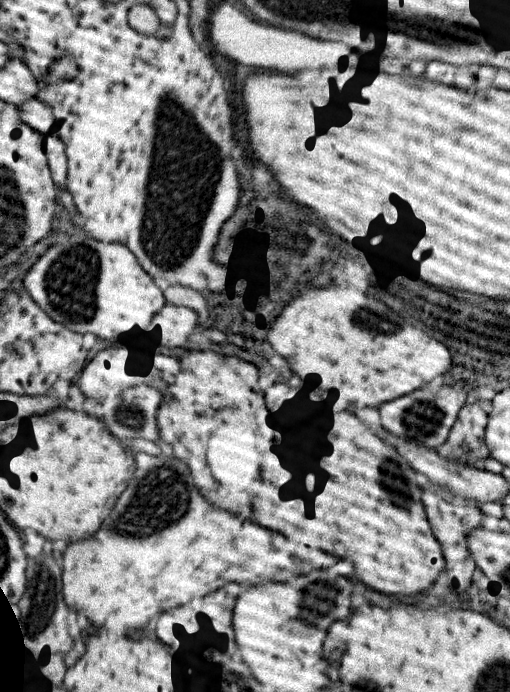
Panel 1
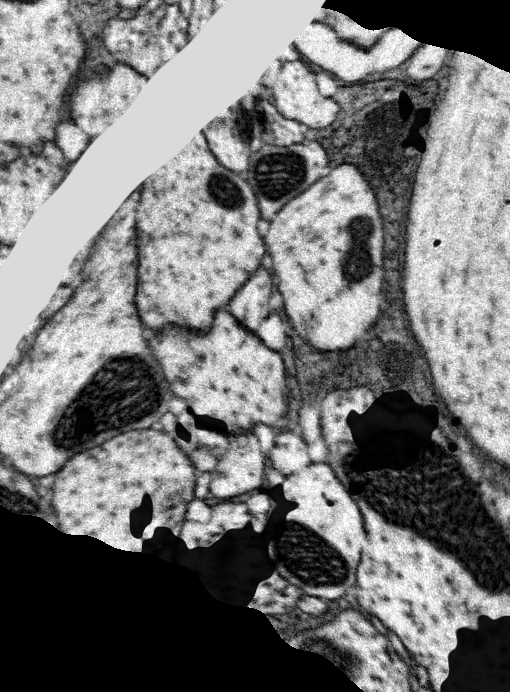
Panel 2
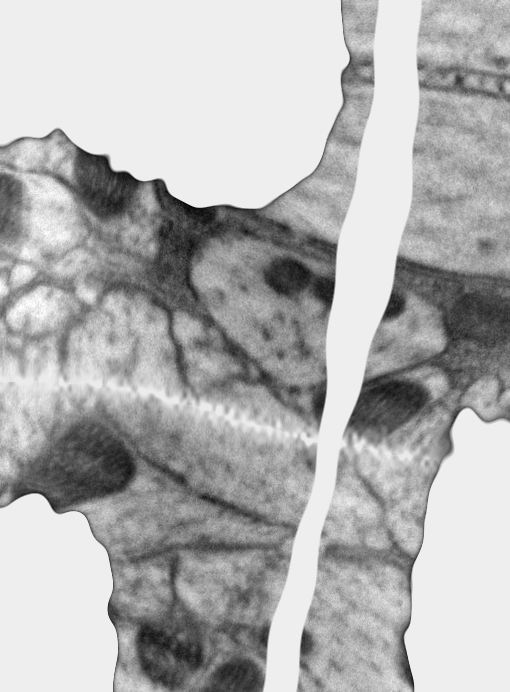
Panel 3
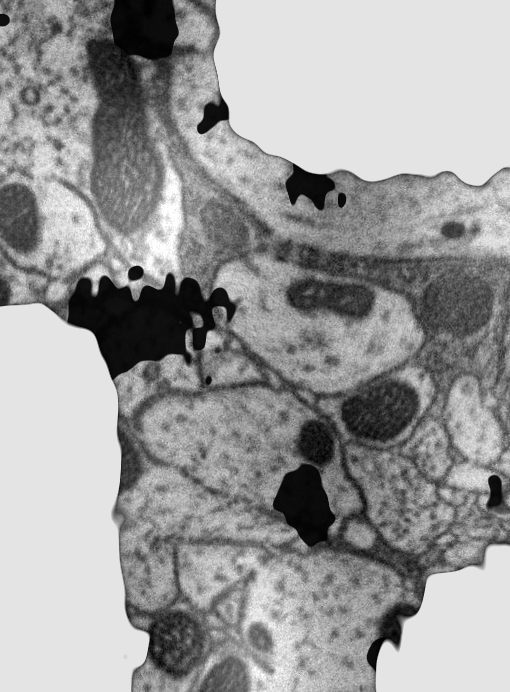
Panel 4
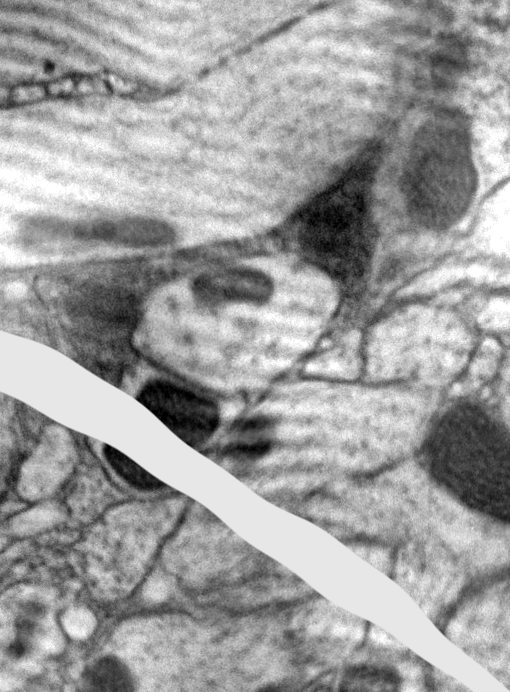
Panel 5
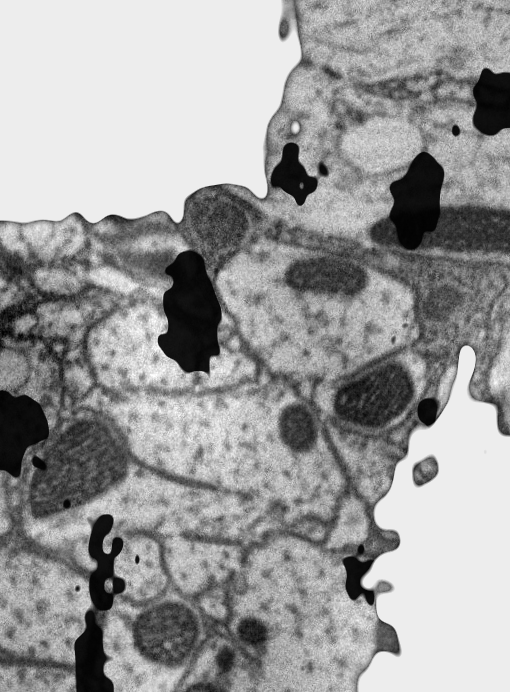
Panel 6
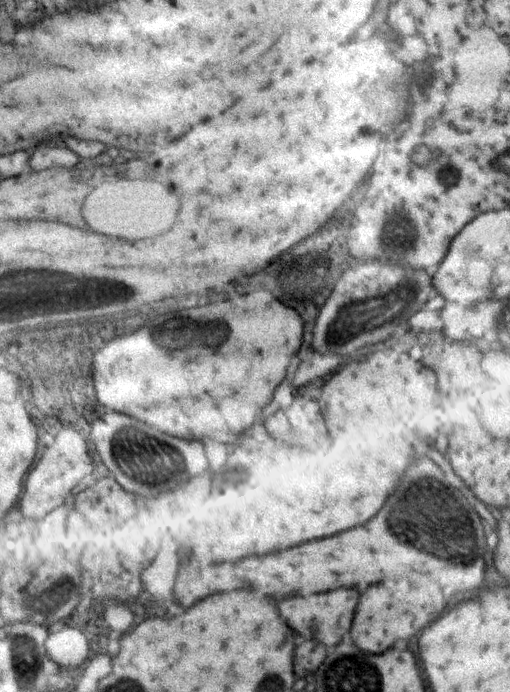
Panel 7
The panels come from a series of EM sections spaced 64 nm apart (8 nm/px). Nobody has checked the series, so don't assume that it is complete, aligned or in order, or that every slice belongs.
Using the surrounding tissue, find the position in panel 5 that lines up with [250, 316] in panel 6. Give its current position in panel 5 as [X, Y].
[310, 322]

